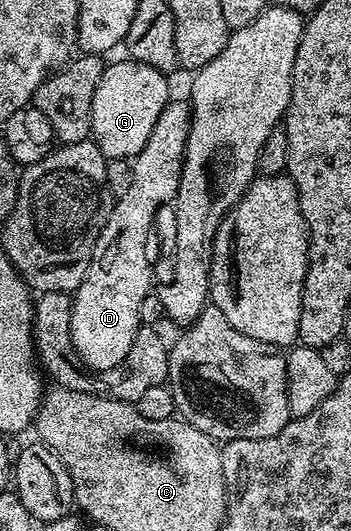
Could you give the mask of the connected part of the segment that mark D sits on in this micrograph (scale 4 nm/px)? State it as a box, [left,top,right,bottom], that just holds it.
[68,98,192,371]

